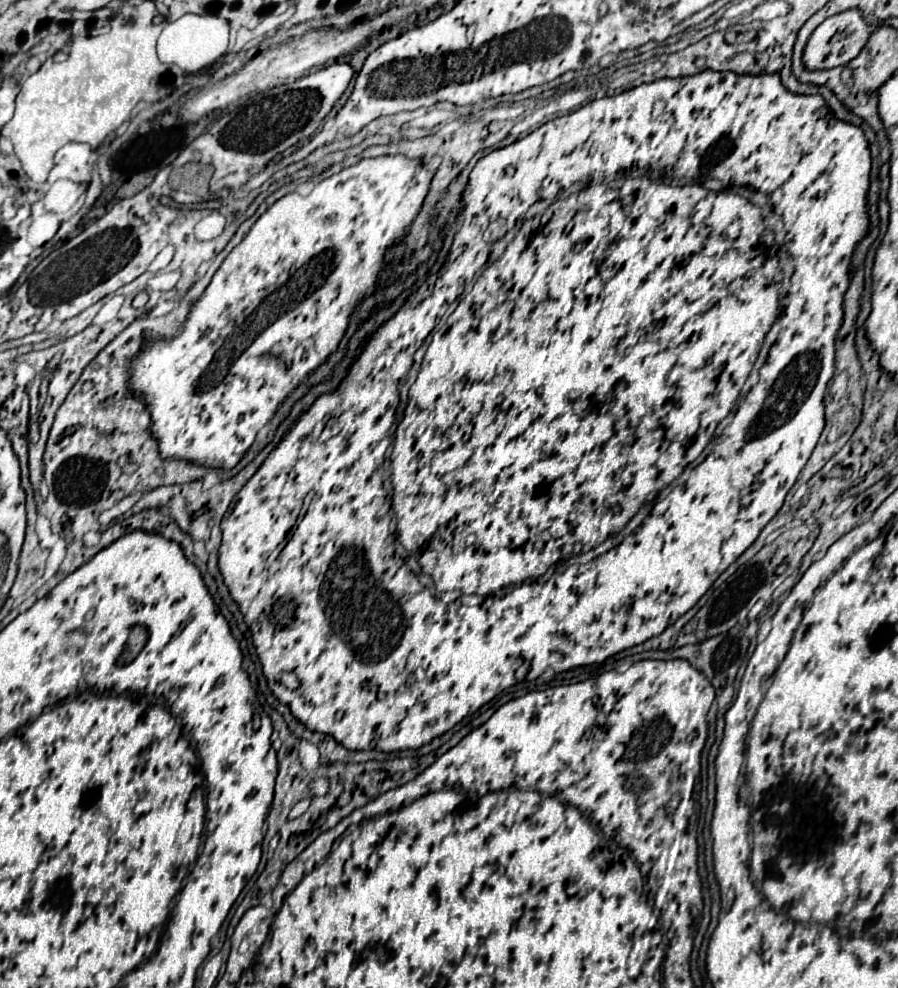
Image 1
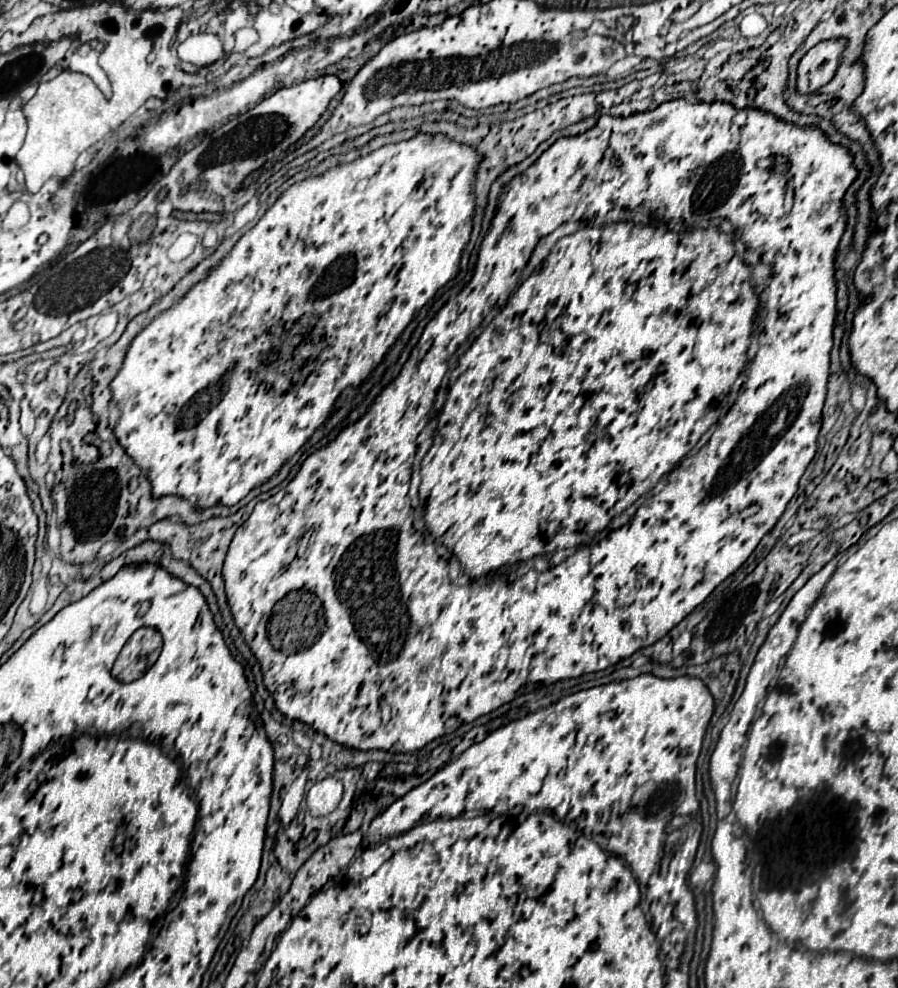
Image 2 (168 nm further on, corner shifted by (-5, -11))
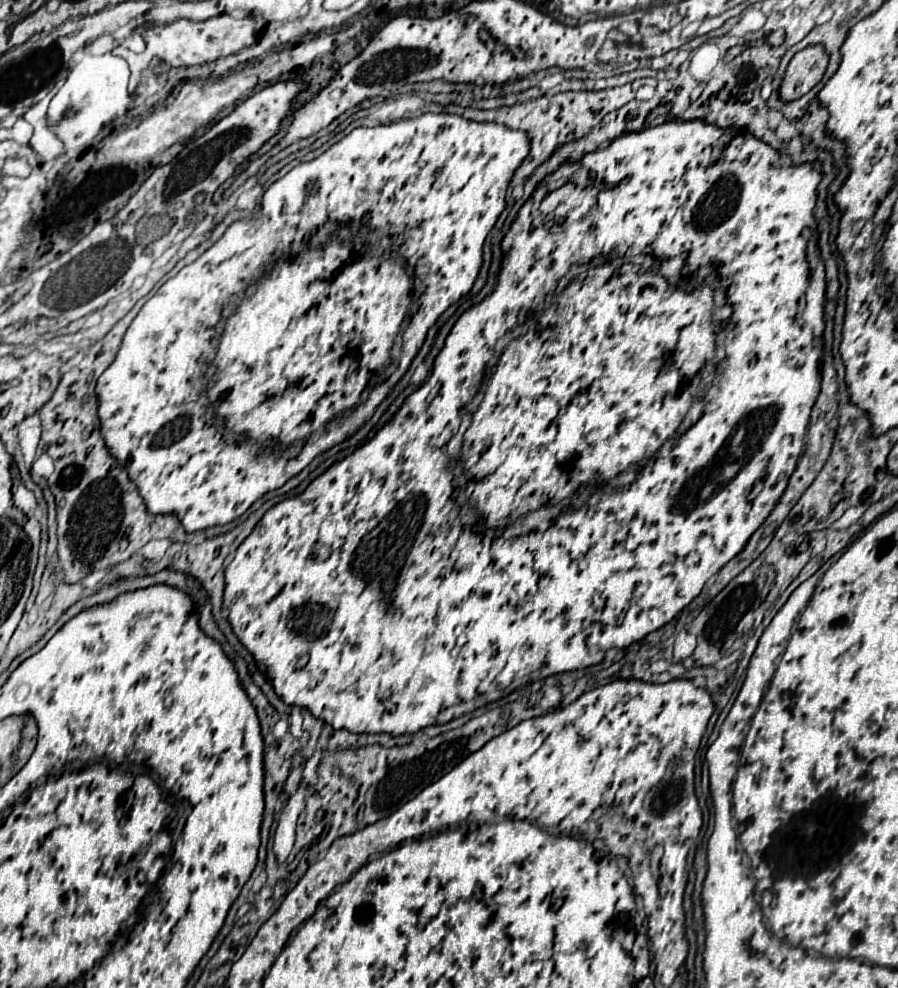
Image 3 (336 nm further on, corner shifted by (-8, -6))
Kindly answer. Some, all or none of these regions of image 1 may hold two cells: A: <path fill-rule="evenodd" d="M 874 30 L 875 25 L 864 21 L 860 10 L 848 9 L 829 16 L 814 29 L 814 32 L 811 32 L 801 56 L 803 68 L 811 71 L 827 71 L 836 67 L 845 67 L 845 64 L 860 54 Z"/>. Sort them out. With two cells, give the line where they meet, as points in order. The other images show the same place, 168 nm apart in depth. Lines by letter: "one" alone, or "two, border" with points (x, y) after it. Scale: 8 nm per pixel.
A: one

